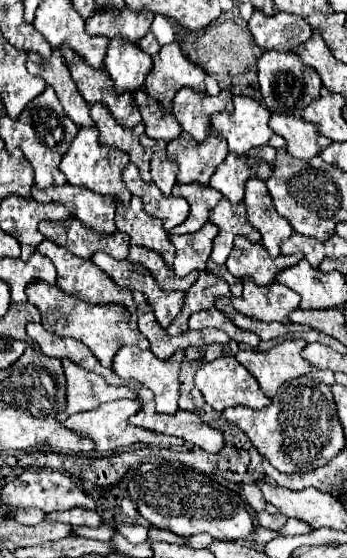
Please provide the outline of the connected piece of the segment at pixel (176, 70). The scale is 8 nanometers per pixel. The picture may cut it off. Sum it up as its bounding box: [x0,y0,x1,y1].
[144,43,206,109]

